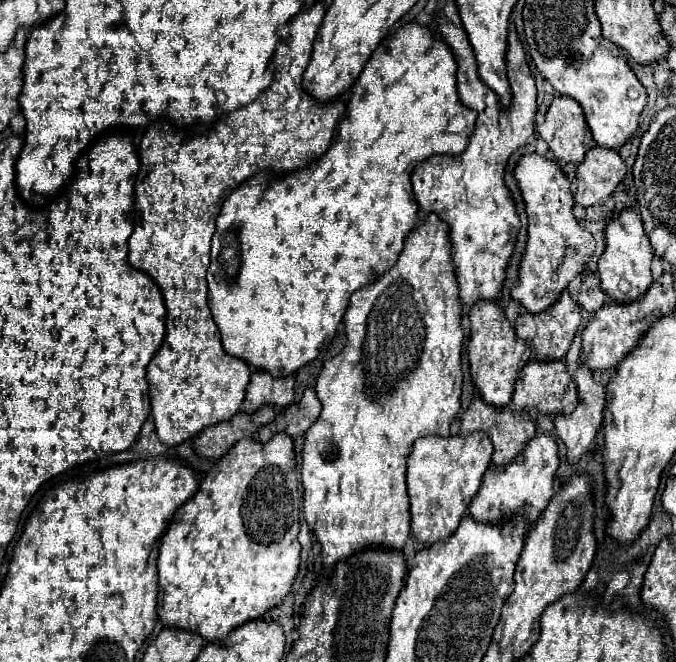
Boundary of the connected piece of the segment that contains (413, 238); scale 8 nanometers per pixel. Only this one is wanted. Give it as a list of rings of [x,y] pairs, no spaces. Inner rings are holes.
[[[429,213],[421,225],[411,231],[405,239],[405,247],[399,253],[397,263],[387,269],[383,275],[379,275],[371,285],[355,291],[351,295],[349,307],[343,315],[345,321],[345,335],[347,343],[345,349],[325,361],[319,377],[317,377],[317,397],[321,401],[321,413],[317,421],[307,429],[305,433],[305,447],[303,447],[303,465],[301,465],[301,479],[303,479],[303,489],[305,489],[305,519],[309,527],[313,529],[317,541],[321,543],[321,557],[323,557],[323,573],[331,573],[331,567],[339,561],[349,557],[349,553],[355,553],[363,547],[369,545],[385,545],[391,549],[403,549],[405,539],[409,535],[409,497],[405,493],[405,461],[411,453],[413,441],[419,437],[427,435],[447,435],[449,425],[455,419],[459,411],[459,399],[461,399],[461,385],[463,385],[463,367],[461,367],[461,349],[463,349],[463,327],[461,327],[461,301],[459,301],[459,289],[457,289],[457,277],[455,277],[455,263],[453,263],[453,247],[449,239],[449,225],[439,219],[435,213]]]

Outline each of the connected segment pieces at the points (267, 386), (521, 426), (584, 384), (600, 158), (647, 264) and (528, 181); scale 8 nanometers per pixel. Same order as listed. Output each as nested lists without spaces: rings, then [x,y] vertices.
[[[255,371],[251,375],[247,395],[243,399],[243,411],[255,413],[263,405],[275,405],[279,409],[285,409],[293,403],[293,383],[295,377],[271,377],[267,371]]]
[[[475,395],[475,399],[469,405],[469,409],[461,417],[461,435],[469,435],[473,431],[483,431],[493,441],[493,447],[495,447],[493,465],[507,465],[517,453],[521,453],[525,443],[531,437],[535,437],[535,423],[533,423],[533,419],[529,417],[527,411],[515,413],[511,407],[503,407],[503,409],[491,407],[479,395]]]
[[[587,363],[579,365],[579,369],[573,373],[573,379],[577,383],[579,403],[577,403],[573,413],[555,417],[555,431],[557,431],[557,437],[567,445],[567,459],[569,459],[569,463],[577,463],[579,457],[591,449],[595,433],[597,433],[597,429],[599,429],[601,421],[603,421],[603,409],[605,409],[605,385],[601,383],[601,377],[597,377],[587,367]]]
[[[595,145],[593,149],[589,149],[585,153],[585,159],[577,165],[577,191],[575,191],[575,201],[581,203],[583,207],[597,205],[597,203],[605,201],[607,197],[611,197],[611,193],[615,191],[615,187],[621,183],[623,177],[625,177],[625,163],[619,157],[619,153],[615,149],[605,149],[605,147]]]
[[[623,209],[617,217],[613,217],[605,227],[605,251],[599,257],[599,277],[603,291],[613,301],[633,301],[641,297],[649,285],[653,283],[651,277],[651,259],[653,247],[645,235],[643,219],[639,213],[631,209]]]
[[[527,153],[515,165],[515,181],[521,189],[529,229],[525,255],[519,263],[519,279],[511,289],[511,297],[517,299],[527,311],[539,313],[551,307],[571,279],[587,267],[587,261],[595,251],[595,241],[593,235],[573,217],[571,183],[555,161],[537,153]]]

